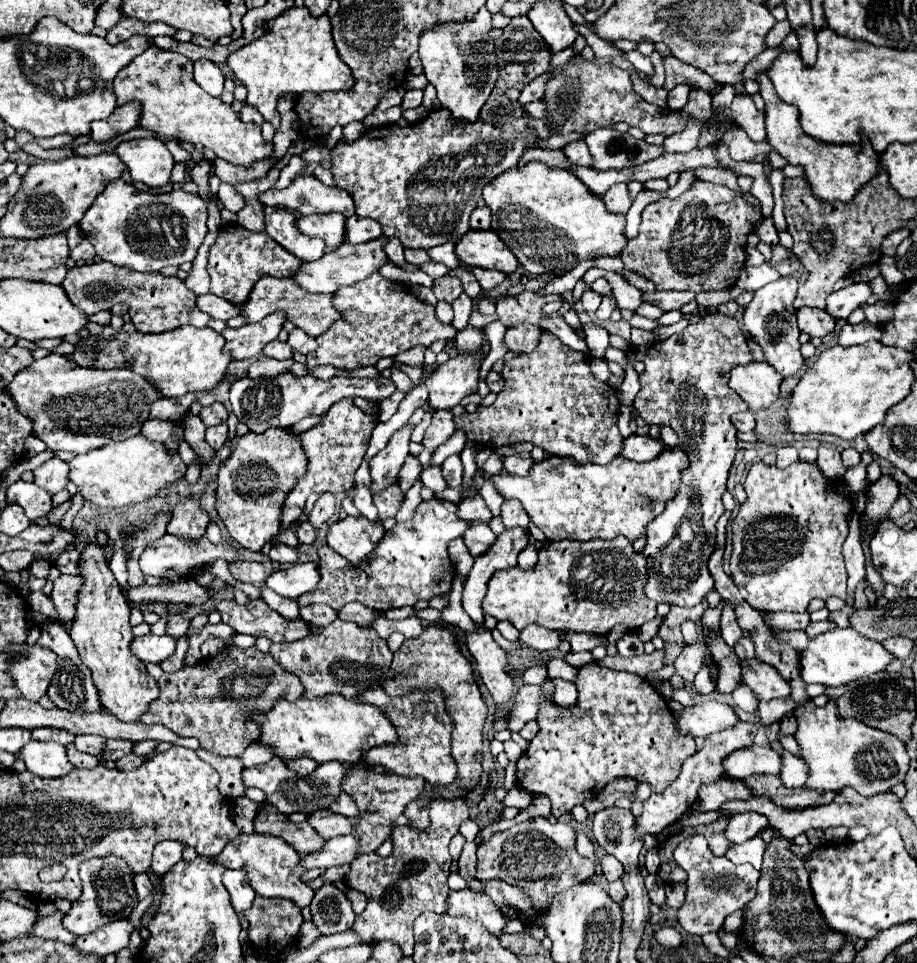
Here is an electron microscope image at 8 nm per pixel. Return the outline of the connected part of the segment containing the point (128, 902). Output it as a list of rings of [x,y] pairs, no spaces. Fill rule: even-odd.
[[[109,854],[109,856],[103,856],[103,858],[87,860],[85,864],[79,866],[79,874],[81,874],[81,880],[83,880],[83,894],[81,894],[79,900],[73,902],[71,910],[63,918],[63,926],[69,932],[73,932],[75,936],[95,932],[97,928],[101,928],[101,926],[105,926],[113,920],[123,920],[137,906],[139,898],[137,898],[135,884],[133,884],[135,874],[129,872],[129,866],[119,856]]]

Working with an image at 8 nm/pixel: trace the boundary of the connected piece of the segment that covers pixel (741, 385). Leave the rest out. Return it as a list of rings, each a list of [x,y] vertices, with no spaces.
[[[765,362],[735,366],[729,386],[749,404],[751,410],[765,410],[779,398],[783,376]]]

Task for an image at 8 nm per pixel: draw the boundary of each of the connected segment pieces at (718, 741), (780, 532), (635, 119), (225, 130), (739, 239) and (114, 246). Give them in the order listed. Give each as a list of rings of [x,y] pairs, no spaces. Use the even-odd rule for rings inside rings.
[[[737,722],[735,728],[727,728],[725,732],[717,732],[707,736],[703,742],[703,748],[693,754],[693,760],[691,760],[691,756],[689,756],[689,760],[685,760],[677,780],[669,788],[665,788],[665,792],[651,794],[649,800],[643,802],[643,812],[635,818],[635,832],[637,832],[639,840],[643,840],[645,834],[655,836],[661,830],[665,830],[669,824],[677,822],[697,802],[697,790],[703,784],[711,784],[711,782],[717,782],[719,778],[723,778],[725,770],[721,768],[721,760],[725,760],[725,756],[729,756],[729,752],[741,750],[741,748],[747,748],[749,744],[753,744],[755,732],[757,732],[755,724]]]
[[[755,460],[747,480],[747,500],[739,506],[739,514],[733,520],[733,556],[731,578],[735,580],[741,596],[757,610],[769,612],[805,612],[813,598],[837,596],[845,600],[847,568],[843,562],[843,542],[847,538],[847,520],[853,512],[853,500],[839,494],[837,480],[825,480],[815,462],[795,462],[781,470],[777,466],[765,466]],[[741,570],[769,570],[769,574],[747,576]]]
[[[567,60],[565,64],[551,68],[547,74],[549,80],[545,84],[545,94],[541,102],[545,104],[545,114],[547,114],[545,124],[551,134],[567,134],[567,132],[587,134],[593,132],[595,128],[613,128],[619,122],[627,122],[629,126],[637,126],[645,134],[663,132],[665,136],[671,136],[683,130],[689,114],[693,114],[701,122],[707,122],[713,116],[711,94],[701,90],[693,90],[689,94],[689,102],[683,110],[661,114],[655,104],[649,104],[639,94],[635,94],[627,72],[607,62]]]
[[[157,46],[147,48],[143,54],[131,60],[113,80],[113,90],[117,96],[117,104],[125,104],[131,100],[139,100],[143,110],[141,110],[141,120],[139,126],[155,132],[159,138],[177,138],[193,144],[203,144],[205,148],[211,148],[217,158],[223,158],[235,166],[251,168],[257,162],[265,162],[273,158],[273,142],[263,142],[261,138],[261,128],[255,122],[243,122],[237,112],[233,112],[231,104],[223,102],[221,98],[209,96],[207,92],[201,92],[201,86],[195,84],[193,80],[193,70],[191,70],[191,60],[189,58],[175,58],[175,52],[163,50]]]
[[[695,180],[695,184],[689,190],[685,190],[681,198],[675,200],[663,198],[659,202],[649,204],[643,210],[639,236],[629,242],[629,246],[621,254],[621,260],[627,270],[637,272],[647,280],[653,280],[657,290],[693,290],[693,292],[725,290],[735,286],[739,272],[745,264],[747,236],[753,232],[755,222],[759,222],[761,218],[763,218],[761,212],[749,202],[745,202],[745,198],[739,196],[735,190],[723,184]]]
[[[115,180],[95,198],[79,228],[101,260],[129,266],[137,272],[159,272],[171,264],[193,262],[207,234],[205,220],[207,206],[195,194],[187,194],[181,188],[167,194],[137,192],[133,184]]]

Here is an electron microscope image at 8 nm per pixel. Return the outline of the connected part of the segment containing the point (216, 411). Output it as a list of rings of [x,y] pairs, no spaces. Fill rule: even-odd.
[[[213,402],[211,406],[202,408],[201,420],[206,427],[215,426],[217,424],[226,423],[228,419],[227,408],[221,404],[221,402]]]

